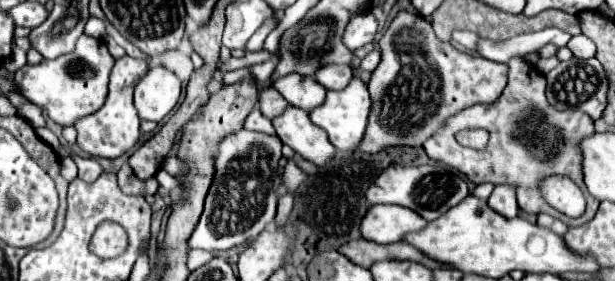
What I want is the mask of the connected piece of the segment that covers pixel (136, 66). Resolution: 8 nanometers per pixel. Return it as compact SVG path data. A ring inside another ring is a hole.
M122 57L116 61L112 75L110 75L110 93L102 109L98 109L92 115L86 115L74 123L76 129L76 145L81 151L95 152L99 158L115 159L132 149L140 138L140 118L136 113L136 107L132 103L132 91L134 85L144 77L148 71L148 63L134 57Z

